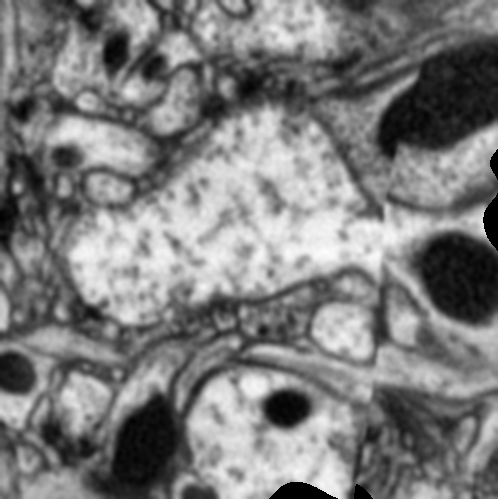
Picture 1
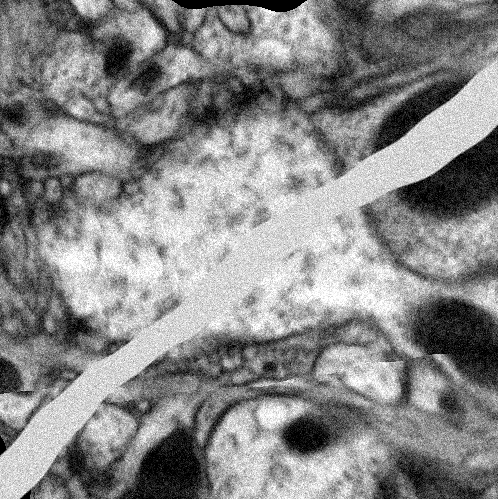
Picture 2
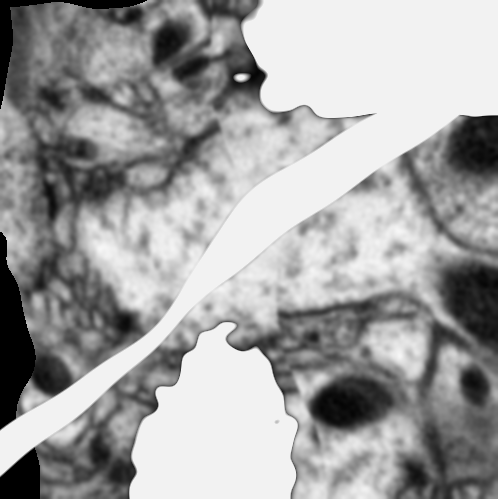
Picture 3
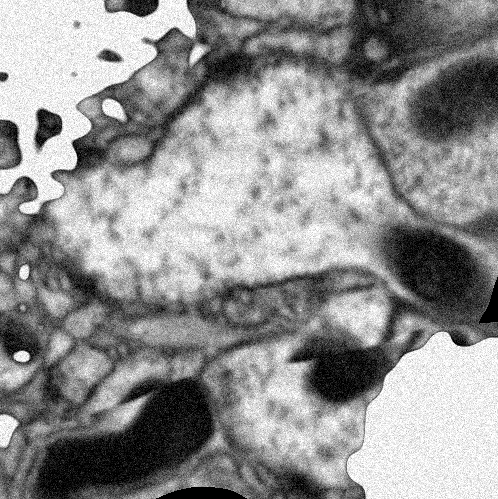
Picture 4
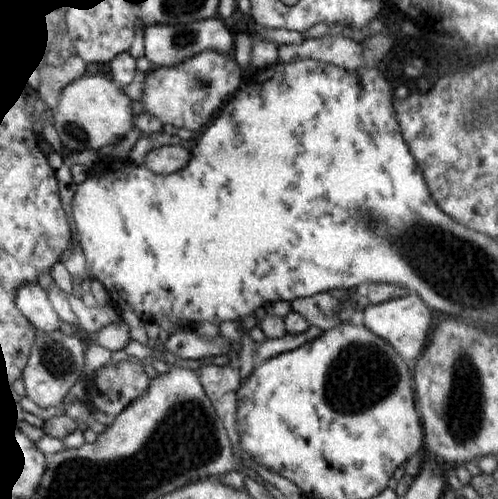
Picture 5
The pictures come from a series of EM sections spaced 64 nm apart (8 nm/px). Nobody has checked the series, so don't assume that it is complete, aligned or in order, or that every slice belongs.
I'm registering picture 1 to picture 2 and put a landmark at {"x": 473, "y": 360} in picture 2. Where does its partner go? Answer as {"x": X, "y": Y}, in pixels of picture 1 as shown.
{"x": 449, "y": 295}

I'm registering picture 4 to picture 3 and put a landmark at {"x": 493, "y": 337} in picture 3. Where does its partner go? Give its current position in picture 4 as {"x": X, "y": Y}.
{"x": 449, "y": 308}

